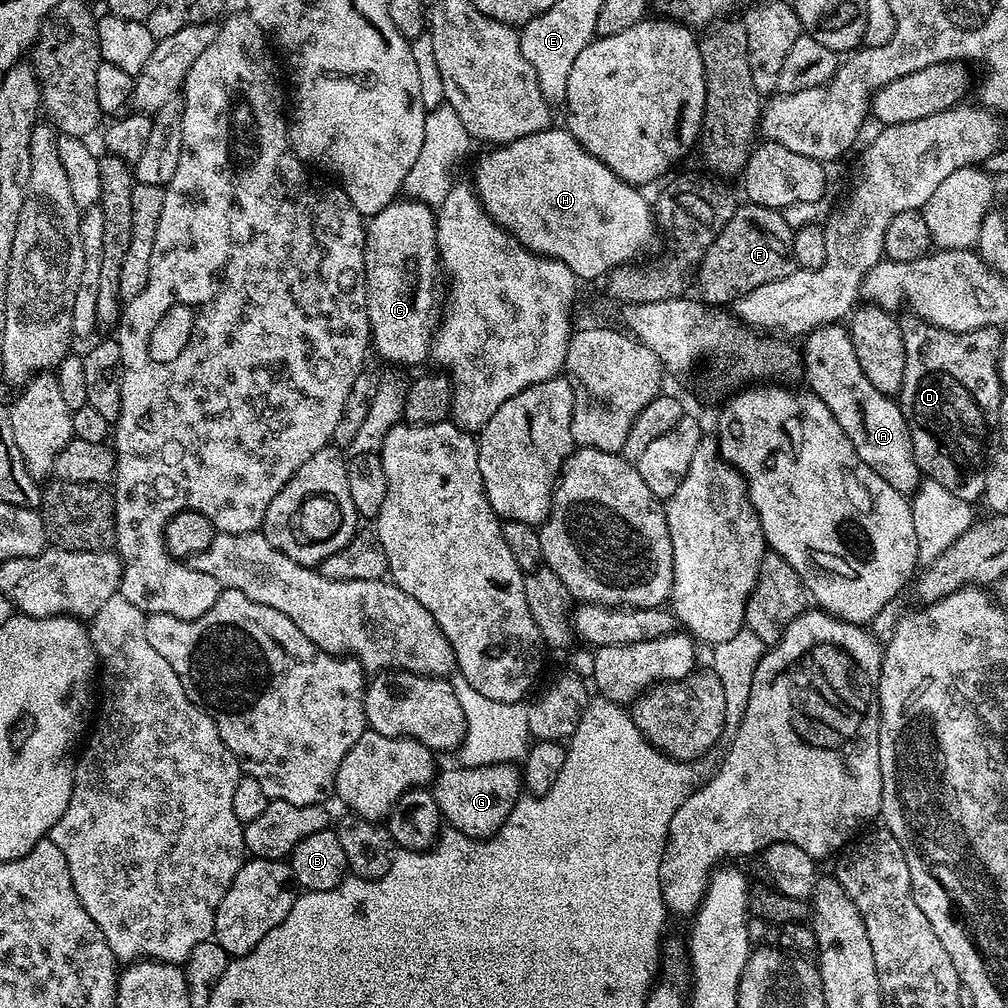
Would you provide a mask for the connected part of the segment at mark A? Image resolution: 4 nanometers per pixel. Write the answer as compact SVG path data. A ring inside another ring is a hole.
M840 322L822 324L807 333L803 337L802 343L804 343L802 373L804 372L805 378L808 379L807 387L819 400L826 402L826 406L830 410L830 414L834 414L838 426L842 426L846 438L850 438L858 458L862 458L862 462L866 462L866 466L870 466L870 470L874 470L882 478L886 478L886 482L890 482L890 486L894 486L894 490L905 494L915 493L922 483L922 473L920 467L916 465L916 455L912 449L912 439L906 418L902 414L899 403L893 397L882 394L882 390L877 390L870 383L870 378L866 378L866 370L862 370L862 366L858 366L858 354L854 354L852 335L849 334L847 327Z

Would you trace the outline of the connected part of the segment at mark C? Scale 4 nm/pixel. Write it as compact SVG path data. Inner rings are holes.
M397 198L386 210L367 221L364 233L364 277L368 299L371 347L392 364L420 364L430 356L432 311L437 311L436 275L441 275L440 251L436 248L436 212L420 200ZM400 256L408 256L400 268Z

